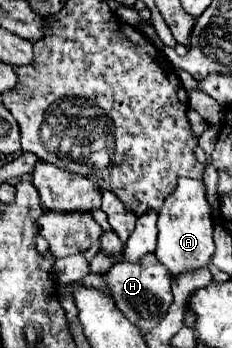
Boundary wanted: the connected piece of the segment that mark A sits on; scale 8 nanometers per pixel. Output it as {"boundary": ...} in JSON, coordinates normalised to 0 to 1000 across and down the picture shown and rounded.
{"boundary":[[[780,509],[763,520],[763,543],[720,566],[711,589],[685,606],[677,658],[685,681],[677,681],[668,733],[677,750],[728,773],[746,807],[763,807],[763,796],[789,784],[832,784],[901,767],[901,756],[918,750],[927,698],[918,698],[918,635],[884,572],[875,520],[806,509]]]}

